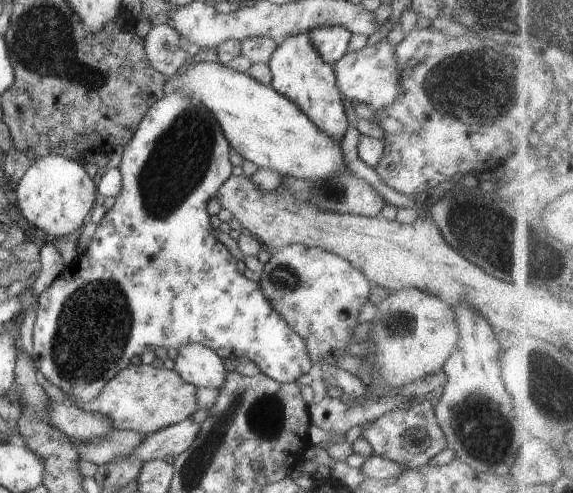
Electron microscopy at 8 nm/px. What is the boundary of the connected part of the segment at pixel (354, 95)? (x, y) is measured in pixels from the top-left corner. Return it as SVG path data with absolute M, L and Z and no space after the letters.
M386 39L358 51L347 53L334 65L335 80L343 97L356 103L366 103L375 111L389 106L398 95L400 85L400 68L396 59L395 47Z

